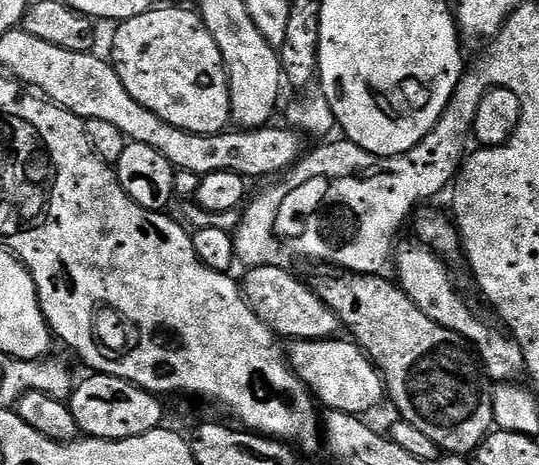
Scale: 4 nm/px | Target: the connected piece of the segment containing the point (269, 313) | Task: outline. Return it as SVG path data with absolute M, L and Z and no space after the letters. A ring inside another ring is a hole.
M284 265L275 267L249 267L243 273L244 299L254 313L272 330L272 334L293 339L330 339L341 330L340 320L333 311L316 296L307 282L295 279Z

